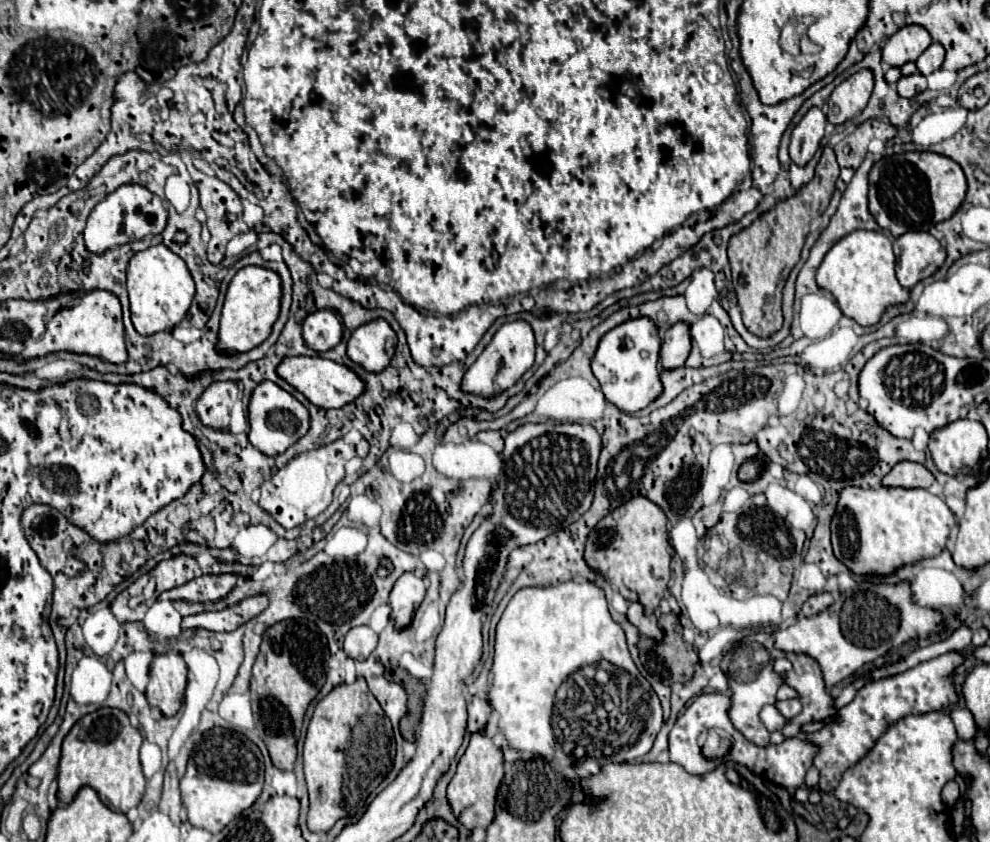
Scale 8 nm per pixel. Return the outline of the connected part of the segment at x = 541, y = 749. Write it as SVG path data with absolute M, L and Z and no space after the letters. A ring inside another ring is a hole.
M563 582L557 586L519 590L511 598L511 602L507 604L507 608L505 608L505 612L497 624L495 656L493 656L491 674L493 674L493 680L491 680L491 688L487 692L487 702L499 714L499 730L507 738L509 748L515 748L515 750L525 750L525 752L535 752L535 754L543 754L543 756L555 756L555 758L567 758L567 760L571 760L571 764L581 764L587 758L601 760L603 756L611 762L627 762L627 760L635 760L635 758L641 758L643 754L647 754L655 742L655 734L661 730L659 698L653 692L651 684L639 674L635 662L631 660L631 654L629 654L627 644L625 644L625 634L623 634L621 626L611 620L603 590L599 590L591 582ZM587 666L595 666L595 668L599 666L605 672L607 680L589 680L585 674L581 674L581 680L577 680L579 672L583 672L583 668L587 668Z

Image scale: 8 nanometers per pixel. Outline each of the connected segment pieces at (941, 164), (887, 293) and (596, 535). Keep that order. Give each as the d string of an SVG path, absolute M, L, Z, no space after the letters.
M903 152L903 154L891 154L881 158L873 164L873 170L869 172L869 212L877 220L877 224L883 230L889 230L893 238L909 232L909 230L923 230L927 232L931 226L951 218L957 208L961 206L967 192L967 180L957 162L953 162L947 156L935 154L935 152Z
M855 230L841 238L821 262L817 270L817 286L829 290L837 298L841 312L861 326L877 324L885 308L905 304L909 300L909 290L903 288L895 276L895 254L891 240L883 232Z
M637 496L601 518L601 522L591 530L585 542L585 564L615 586L625 600L637 600L645 614L653 614L671 578L671 554L667 550L669 534L665 514L647 498Z

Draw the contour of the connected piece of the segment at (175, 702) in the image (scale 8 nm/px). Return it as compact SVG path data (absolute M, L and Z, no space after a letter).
M179 652L155 654L149 672L149 684L145 690L147 702L163 712L163 716L173 716L183 704L187 684L187 664Z

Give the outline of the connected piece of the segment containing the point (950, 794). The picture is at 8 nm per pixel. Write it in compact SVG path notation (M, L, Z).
M947 782L945 786L943 786L943 792L941 792L941 798L943 798L943 802L951 808L951 806L955 806L955 802L961 798L961 792L959 792L959 786L955 784L955 782Z

